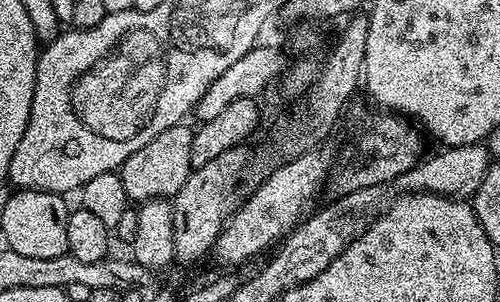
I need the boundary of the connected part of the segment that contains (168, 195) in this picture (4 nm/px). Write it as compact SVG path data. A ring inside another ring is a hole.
M180 124L173 128L165 128L145 148L137 148L129 160L125 160L119 167L121 184L125 184L125 196L128 203L142 204L154 198L174 199L177 192L181 192L181 184L189 180L192 172L191 153L193 152L193 136L195 130Z

